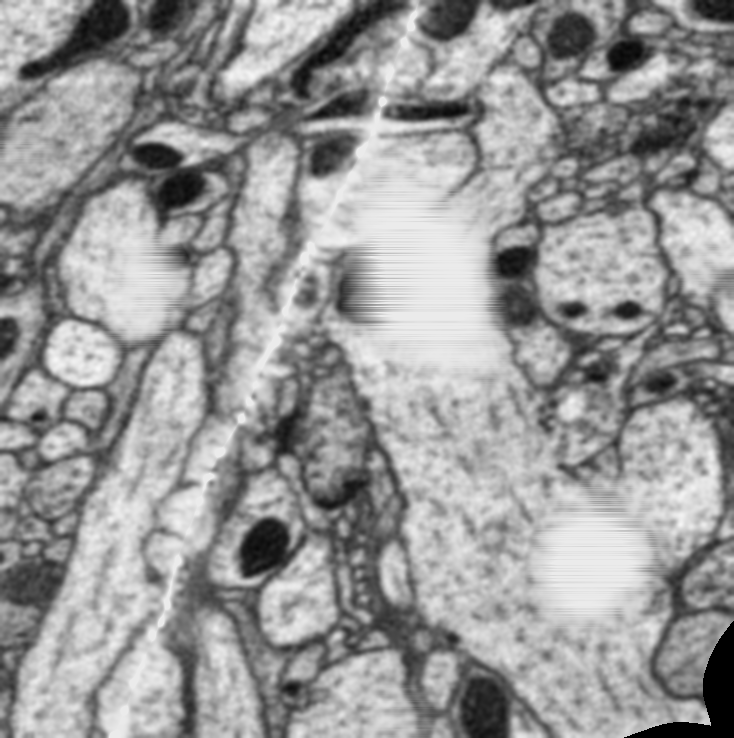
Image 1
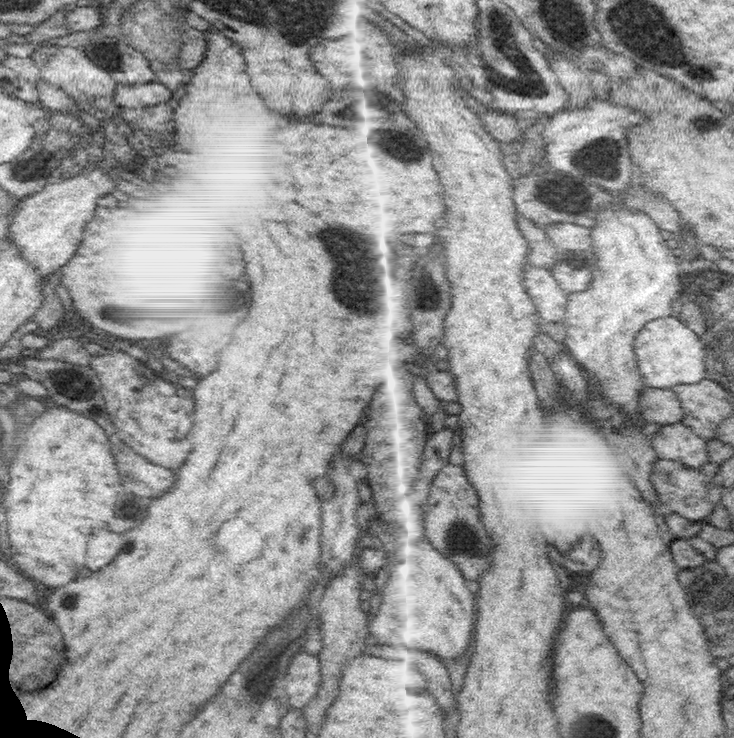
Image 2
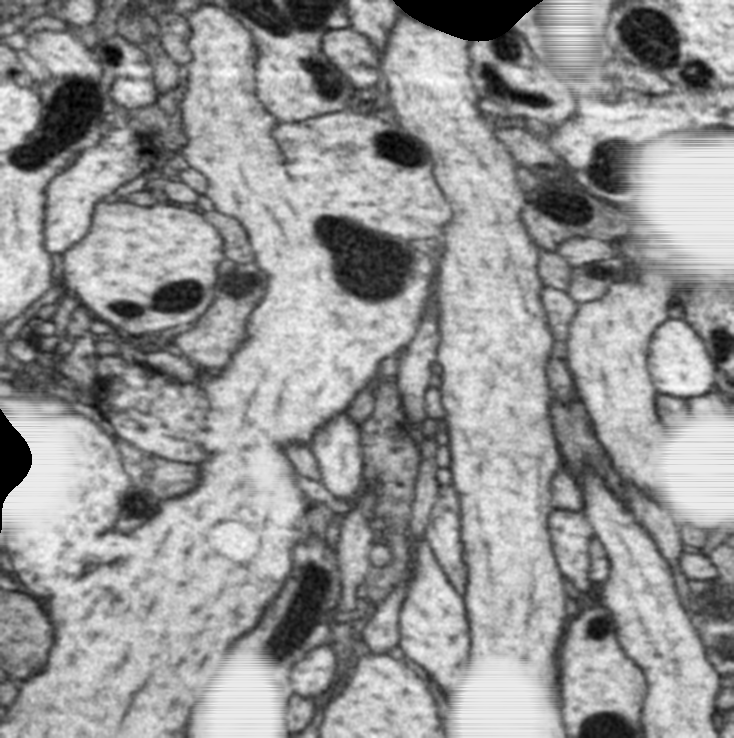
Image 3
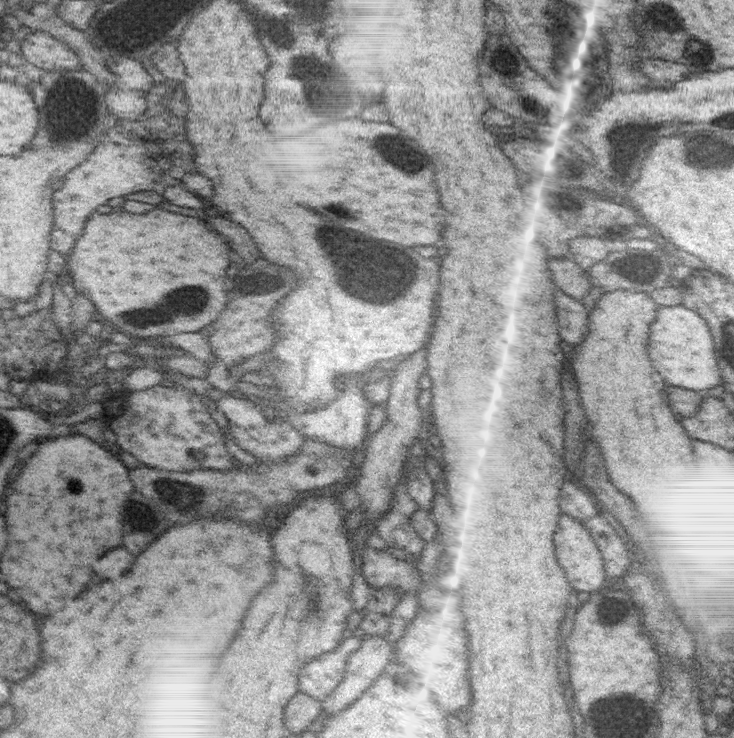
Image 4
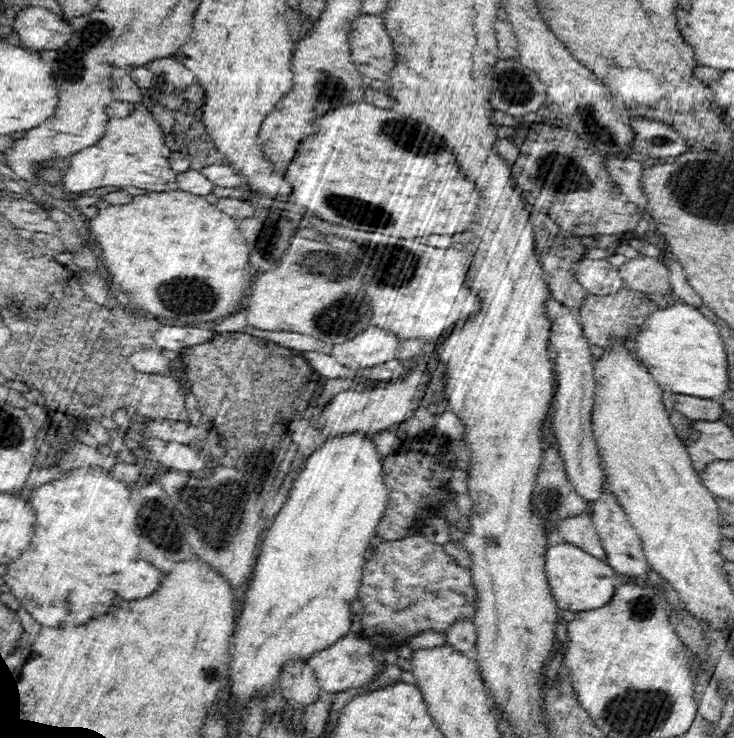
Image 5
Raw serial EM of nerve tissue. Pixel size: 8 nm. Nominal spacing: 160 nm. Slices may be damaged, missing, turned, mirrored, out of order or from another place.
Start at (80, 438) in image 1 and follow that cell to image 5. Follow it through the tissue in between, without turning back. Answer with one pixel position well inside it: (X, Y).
(733, 480)

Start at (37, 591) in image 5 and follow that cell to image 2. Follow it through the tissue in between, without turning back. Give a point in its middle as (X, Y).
(65, 482)

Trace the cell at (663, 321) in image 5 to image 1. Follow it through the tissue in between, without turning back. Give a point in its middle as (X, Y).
(81, 355)

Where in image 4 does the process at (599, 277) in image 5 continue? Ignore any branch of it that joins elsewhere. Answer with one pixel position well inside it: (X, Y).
(586, 251)

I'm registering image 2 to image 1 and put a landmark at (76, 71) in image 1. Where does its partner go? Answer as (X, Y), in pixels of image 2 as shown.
(659, 71)

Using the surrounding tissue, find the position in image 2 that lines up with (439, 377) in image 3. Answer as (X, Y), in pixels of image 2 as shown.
(438, 370)

